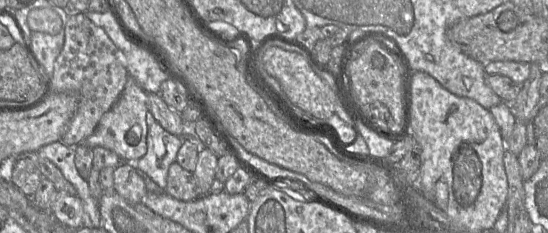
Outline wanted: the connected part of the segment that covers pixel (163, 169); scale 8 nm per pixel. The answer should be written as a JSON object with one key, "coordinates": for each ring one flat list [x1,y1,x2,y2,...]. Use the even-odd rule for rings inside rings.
{"coordinates":[[148,111,148,133,147,133,147,152,146,154,141,157,139,160,122,160,119,162,126,163,129,166,140,169,143,172,145,172,159,187,162,189,166,188,167,185,167,176,168,176,168,169,169,166,176,162,176,156,178,153,178,150,180,149,181,145,183,144,184,138,181,138,179,136,175,136,169,132,167,132,152,116,152,114]]}

